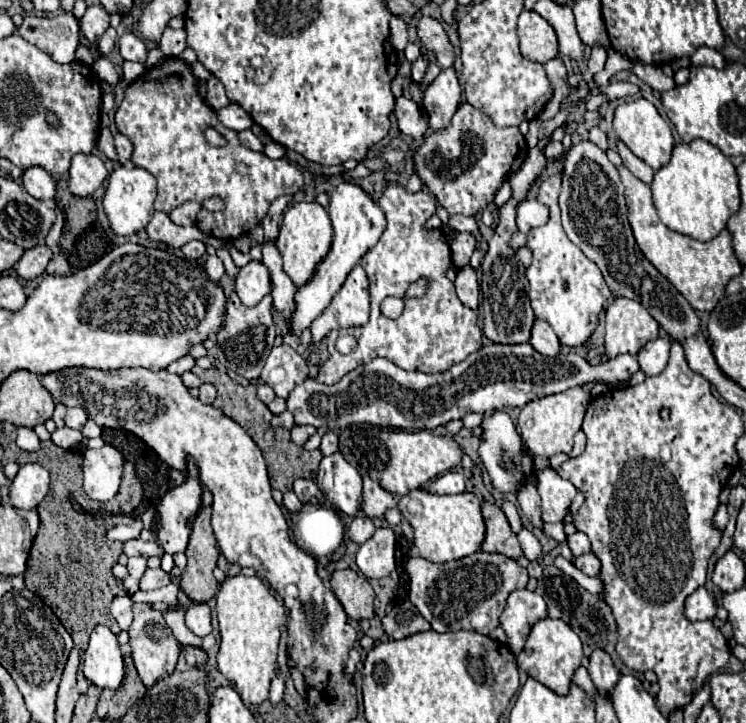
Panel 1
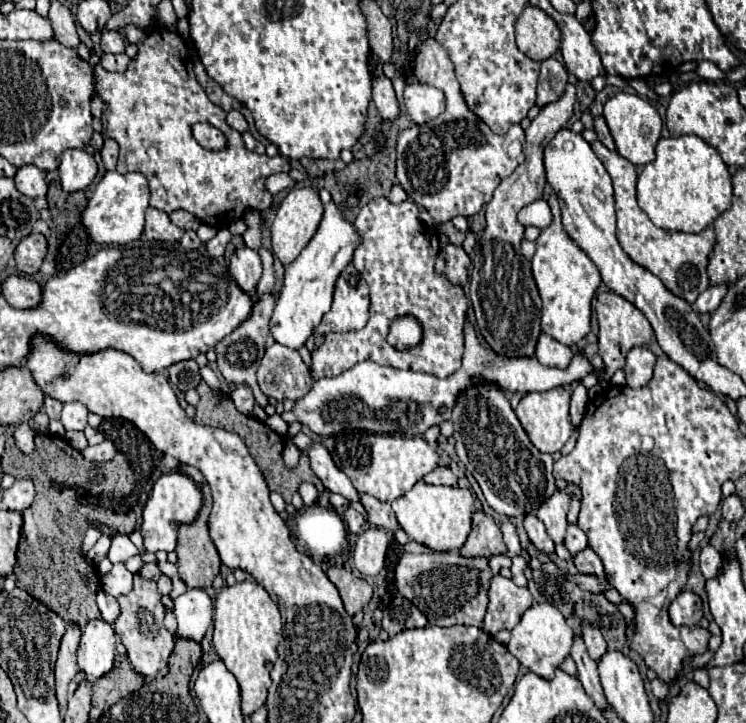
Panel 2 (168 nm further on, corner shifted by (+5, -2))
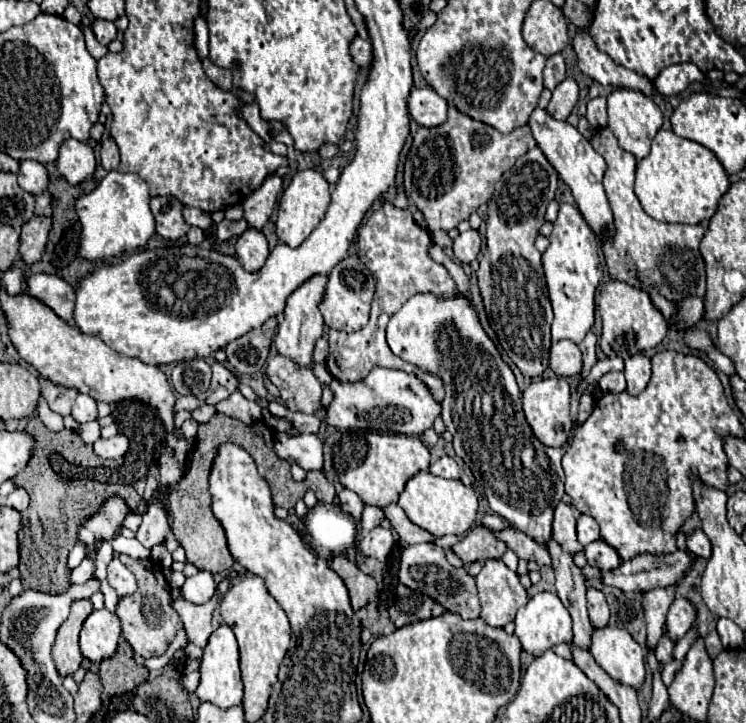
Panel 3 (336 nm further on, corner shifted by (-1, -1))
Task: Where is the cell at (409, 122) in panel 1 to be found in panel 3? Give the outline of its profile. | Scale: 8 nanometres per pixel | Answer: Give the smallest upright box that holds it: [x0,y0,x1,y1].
[350,37,372,71]

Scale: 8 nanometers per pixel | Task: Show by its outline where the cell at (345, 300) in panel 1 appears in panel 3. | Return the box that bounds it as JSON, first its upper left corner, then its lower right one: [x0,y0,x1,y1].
[318,255,374,333]

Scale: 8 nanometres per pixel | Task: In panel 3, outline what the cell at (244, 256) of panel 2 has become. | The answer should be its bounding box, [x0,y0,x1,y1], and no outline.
[236,227,268,269]

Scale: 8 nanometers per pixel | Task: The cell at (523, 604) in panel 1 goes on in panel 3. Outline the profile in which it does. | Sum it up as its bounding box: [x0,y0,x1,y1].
[474,559,528,627]

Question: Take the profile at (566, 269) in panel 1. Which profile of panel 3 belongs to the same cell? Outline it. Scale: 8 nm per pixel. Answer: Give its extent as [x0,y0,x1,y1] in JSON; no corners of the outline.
[542,203,602,343]

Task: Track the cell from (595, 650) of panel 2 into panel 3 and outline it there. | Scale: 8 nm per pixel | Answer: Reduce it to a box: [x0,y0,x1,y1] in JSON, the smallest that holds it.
[586,587,610,625]

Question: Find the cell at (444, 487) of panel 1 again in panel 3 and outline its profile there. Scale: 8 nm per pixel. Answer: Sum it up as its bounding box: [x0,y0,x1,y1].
[430,455,458,479]

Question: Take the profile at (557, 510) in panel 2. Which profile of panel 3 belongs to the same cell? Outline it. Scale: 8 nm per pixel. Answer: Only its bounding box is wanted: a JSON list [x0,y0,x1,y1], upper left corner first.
[554,503,584,555]

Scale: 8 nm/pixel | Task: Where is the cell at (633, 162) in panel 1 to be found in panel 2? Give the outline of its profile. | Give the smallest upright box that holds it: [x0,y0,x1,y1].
[594,118,616,152]

